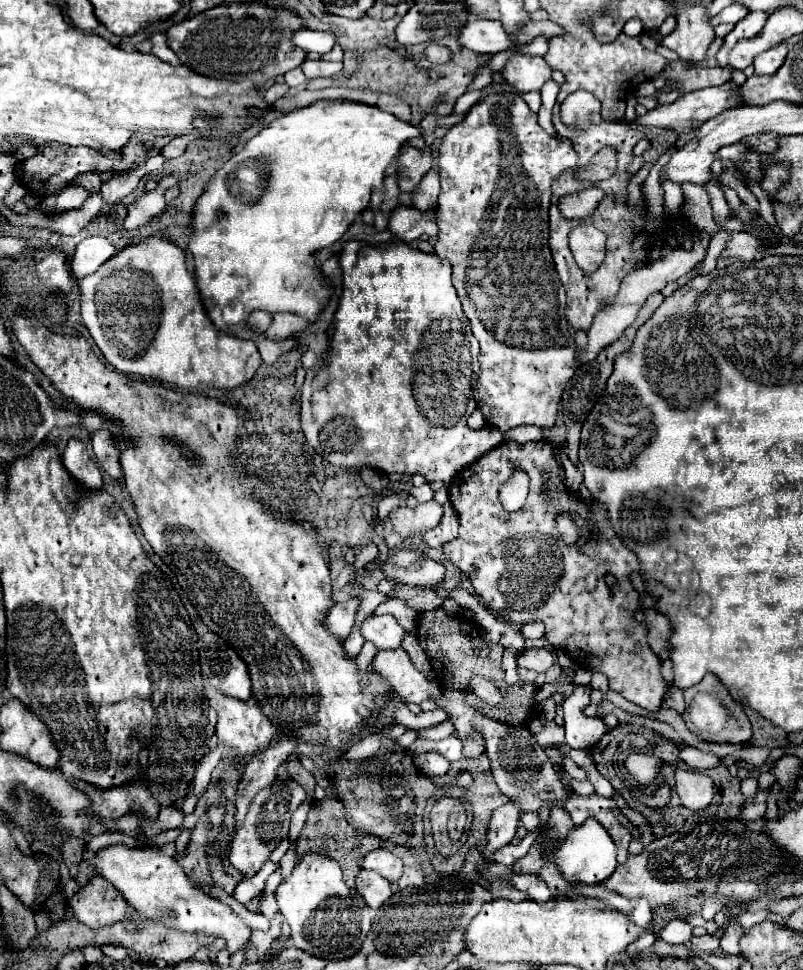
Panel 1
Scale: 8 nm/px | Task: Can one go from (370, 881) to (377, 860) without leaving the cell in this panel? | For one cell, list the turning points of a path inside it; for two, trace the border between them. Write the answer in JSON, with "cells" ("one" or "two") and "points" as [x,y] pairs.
{"cells":"two","points":[[362,869],[374,870],[375,872],[378,872],[383,878],[385,878],[385,880],[388,880],[394,887]]}

